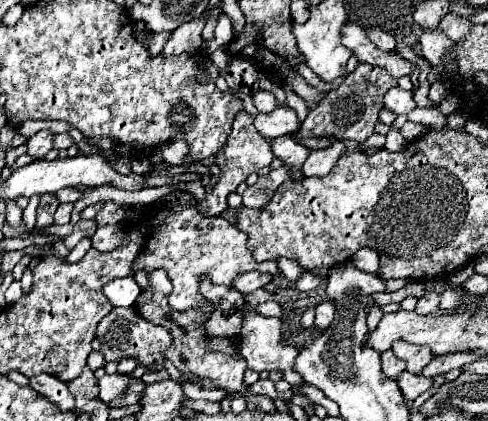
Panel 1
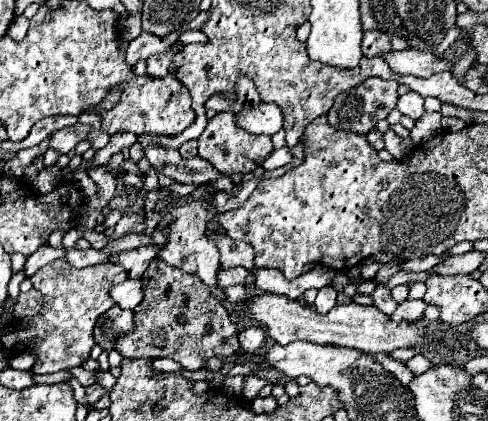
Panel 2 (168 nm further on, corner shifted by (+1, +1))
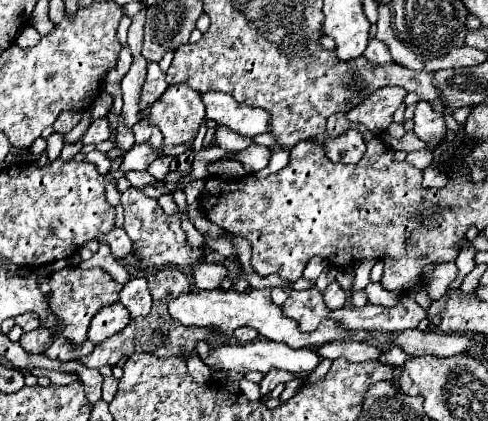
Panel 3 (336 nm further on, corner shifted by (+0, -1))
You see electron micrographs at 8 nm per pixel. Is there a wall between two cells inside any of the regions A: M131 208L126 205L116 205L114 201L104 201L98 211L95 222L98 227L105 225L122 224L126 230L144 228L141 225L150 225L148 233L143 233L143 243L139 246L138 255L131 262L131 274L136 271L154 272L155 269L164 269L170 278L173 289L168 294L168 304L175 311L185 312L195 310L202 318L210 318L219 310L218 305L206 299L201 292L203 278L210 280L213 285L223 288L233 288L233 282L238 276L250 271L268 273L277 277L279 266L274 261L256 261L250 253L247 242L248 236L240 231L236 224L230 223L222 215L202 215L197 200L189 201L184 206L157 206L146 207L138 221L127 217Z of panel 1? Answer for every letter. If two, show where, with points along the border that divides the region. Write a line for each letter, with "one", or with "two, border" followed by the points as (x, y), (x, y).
A: one

